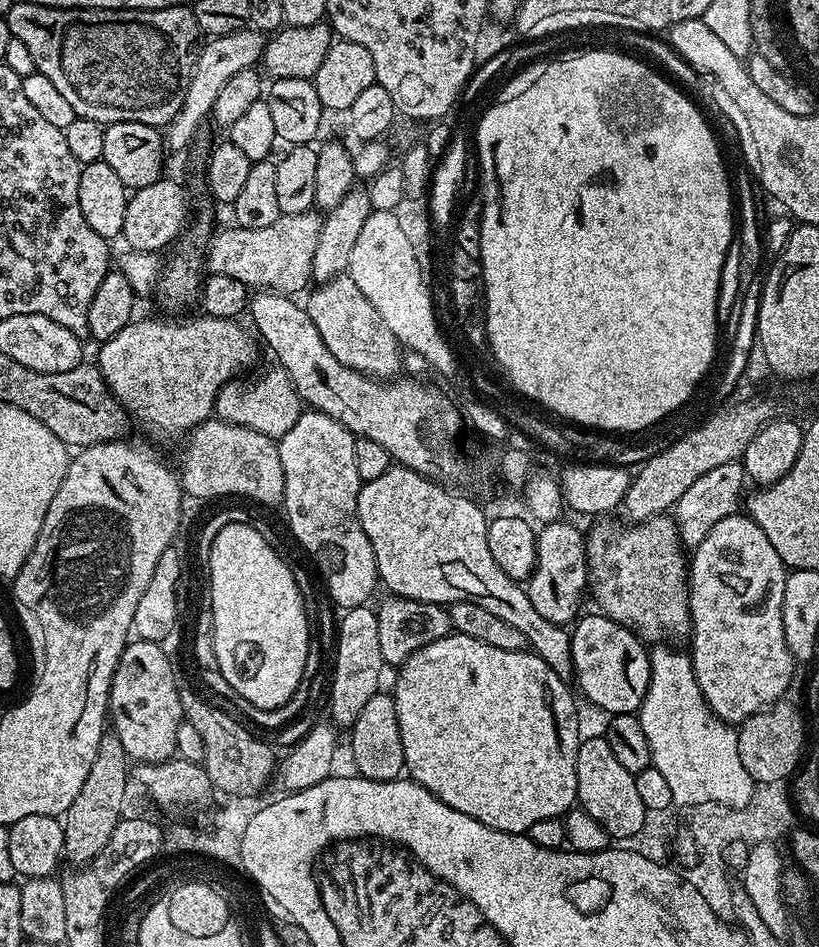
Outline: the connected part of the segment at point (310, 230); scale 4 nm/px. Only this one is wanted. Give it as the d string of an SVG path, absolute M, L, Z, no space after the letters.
M313 210L302 214L280 215L270 226L224 228L207 241L207 271L211 274L230 274L230 278L238 278L238 282L247 284L252 290L303 293L312 280L314 250L318 250L321 223L321 213Z

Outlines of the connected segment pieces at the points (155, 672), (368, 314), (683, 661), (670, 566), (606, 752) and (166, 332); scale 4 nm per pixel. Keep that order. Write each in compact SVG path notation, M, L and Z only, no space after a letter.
M133 639L120 655L120 664L108 691L111 731L122 742L122 750L133 761L156 764L175 753L178 726L184 720L180 701L181 685L176 685L172 660L154 640Z
M349 275L335 276L325 284L313 287L307 296L306 307L310 318L314 326L318 326L318 334L322 334L326 350L330 350L330 354L334 354L334 358L338 358L342 366L357 370L376 370L372 368L380 368L387 362L388 352L401 351L402 345L383 322L382 314L358 290L357 283Z
M656 646L651 649L650 686L638 713L642 730L646 730L646 742L650 742L652 768L660 771L669 794L678 803L684 804L683 806L718 803L730 808L746 807L750 802L754 783L742 766L741 756L738 754L737 729L718 719L710 710L698 686L698 678L694 678L691 655L687 651L675 652L672 648L664 647L668 646Z
M663 514L633 523L630 528L619 528L608 520L601 519L596 522L601 524L587 529L584 541L590 596L596 599L597 609L645 642L664 642L667 636L687 637L692 627L688 605L690 560L680 543L675 519Z
M596 734L589 738L581 739L578 750L578 762L576 763L578 774L578 790L576 799L579 807L590 814L608 832L609 837L618 839L620 842L628 842L638 837L643 830L646 817L644 811L644 796L636 785L637 777L630 771L625 770L614 758L610 746L604 741L603 735Z
M195 314L189 320L140 320L133 319L114 338L103 341L99 345L100 360L98 367L113 398L133 417L140 416L144 424L157 424L164 432L176 436L187 434L213 415L212 407L216 404L216 395L220 387L240 368L236 364L228 364L228 356L238 363L252 361L256 356L256 344L253 333L240 325L239 319L227 320L203 314Z

